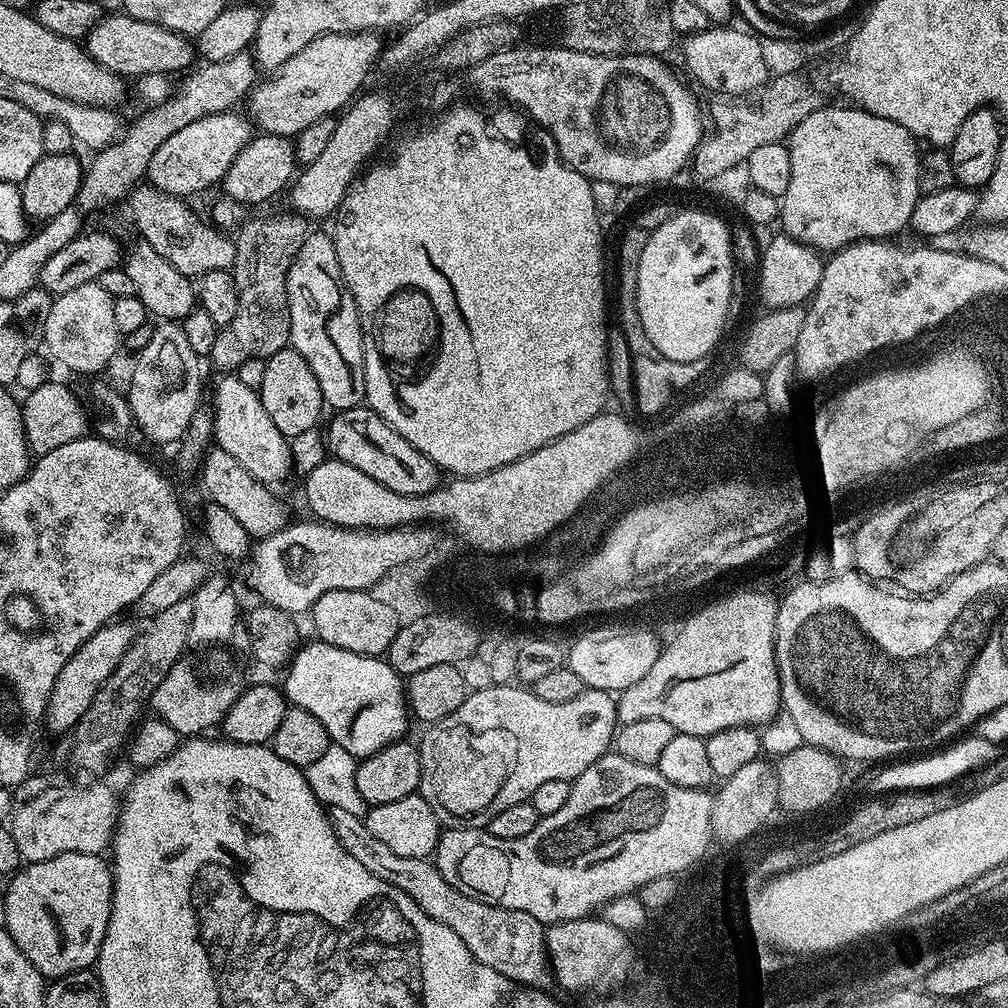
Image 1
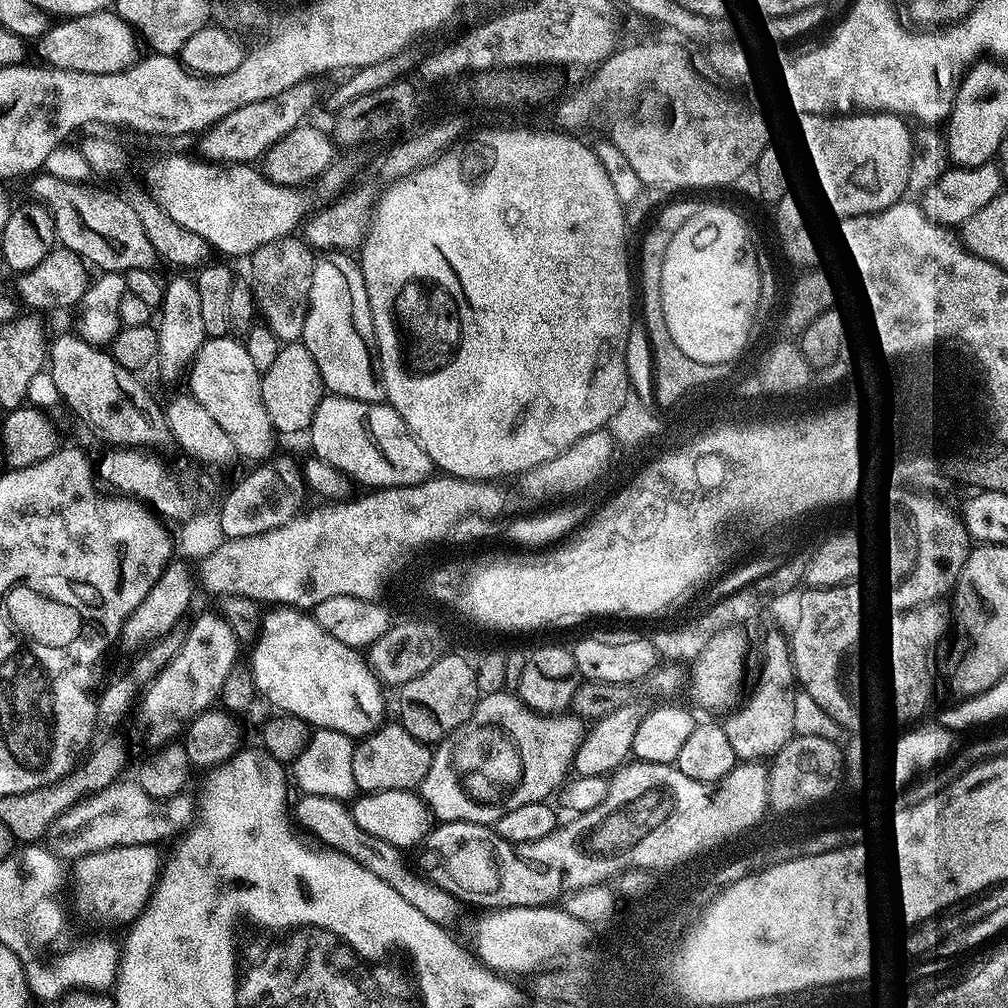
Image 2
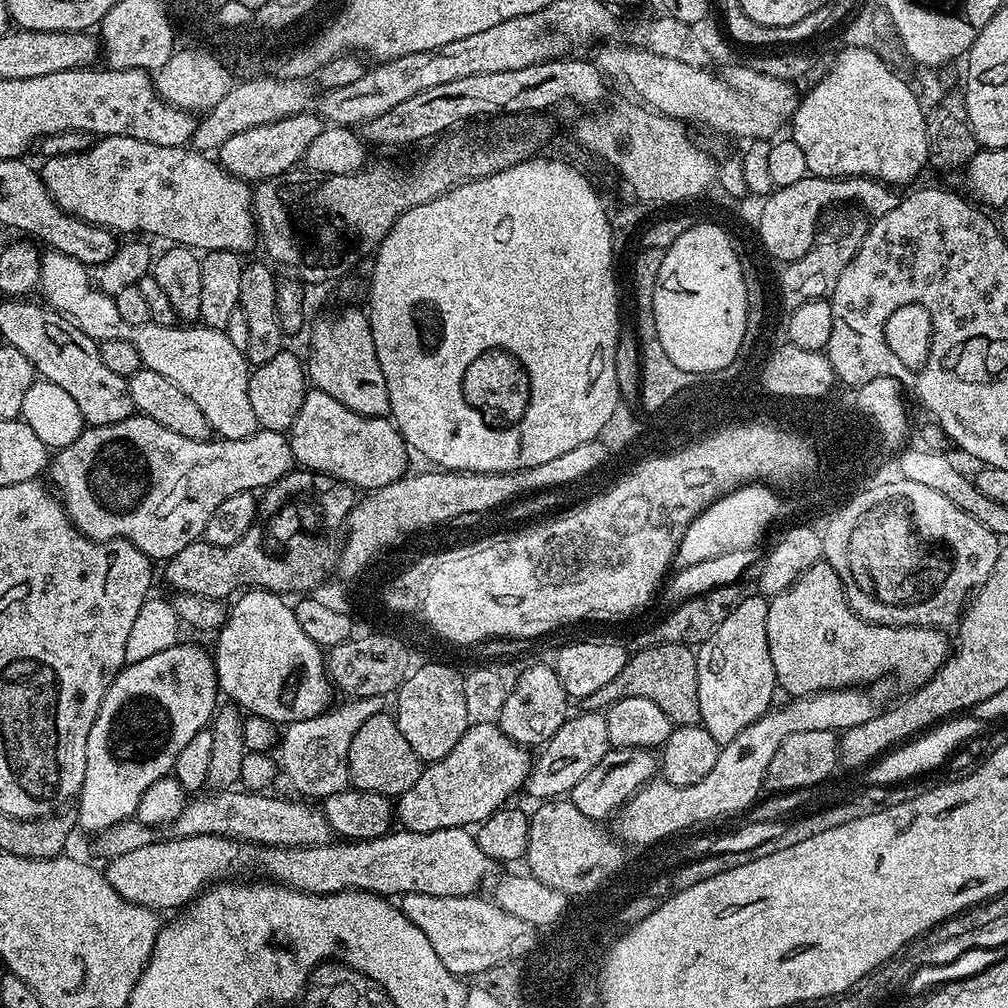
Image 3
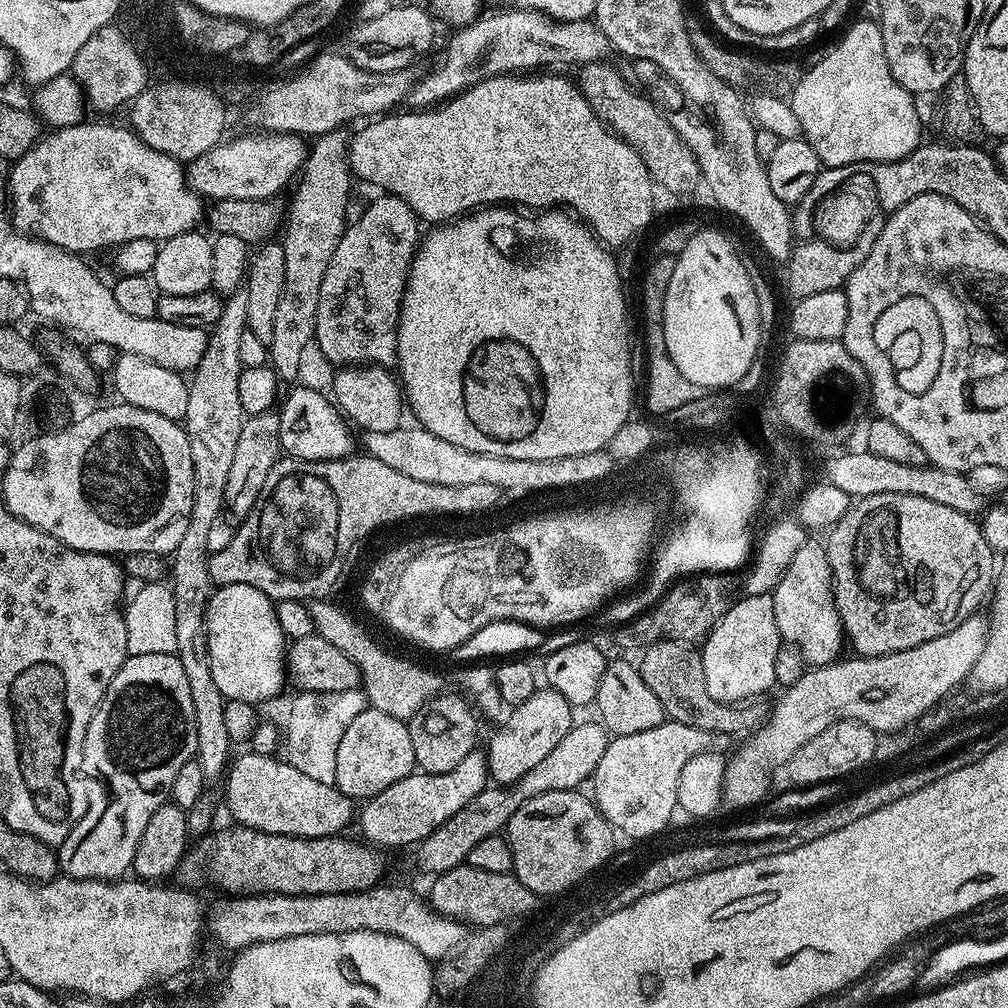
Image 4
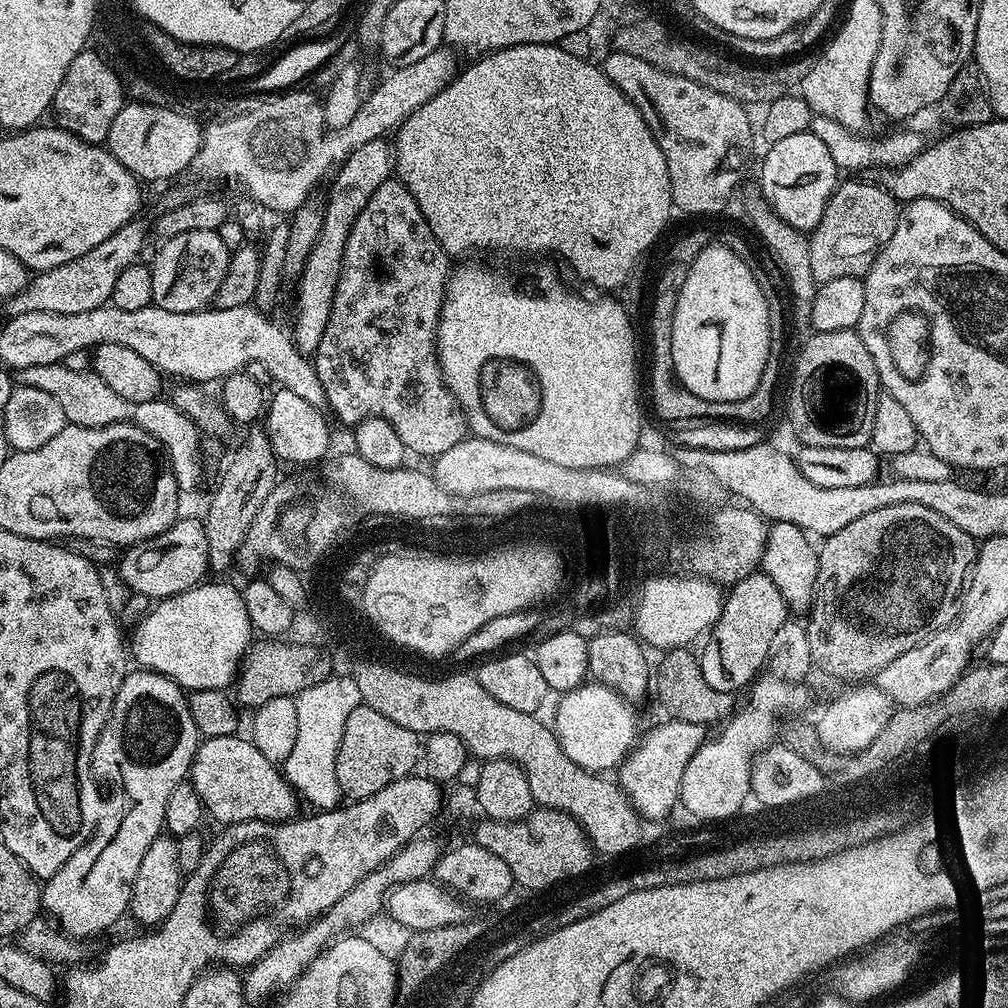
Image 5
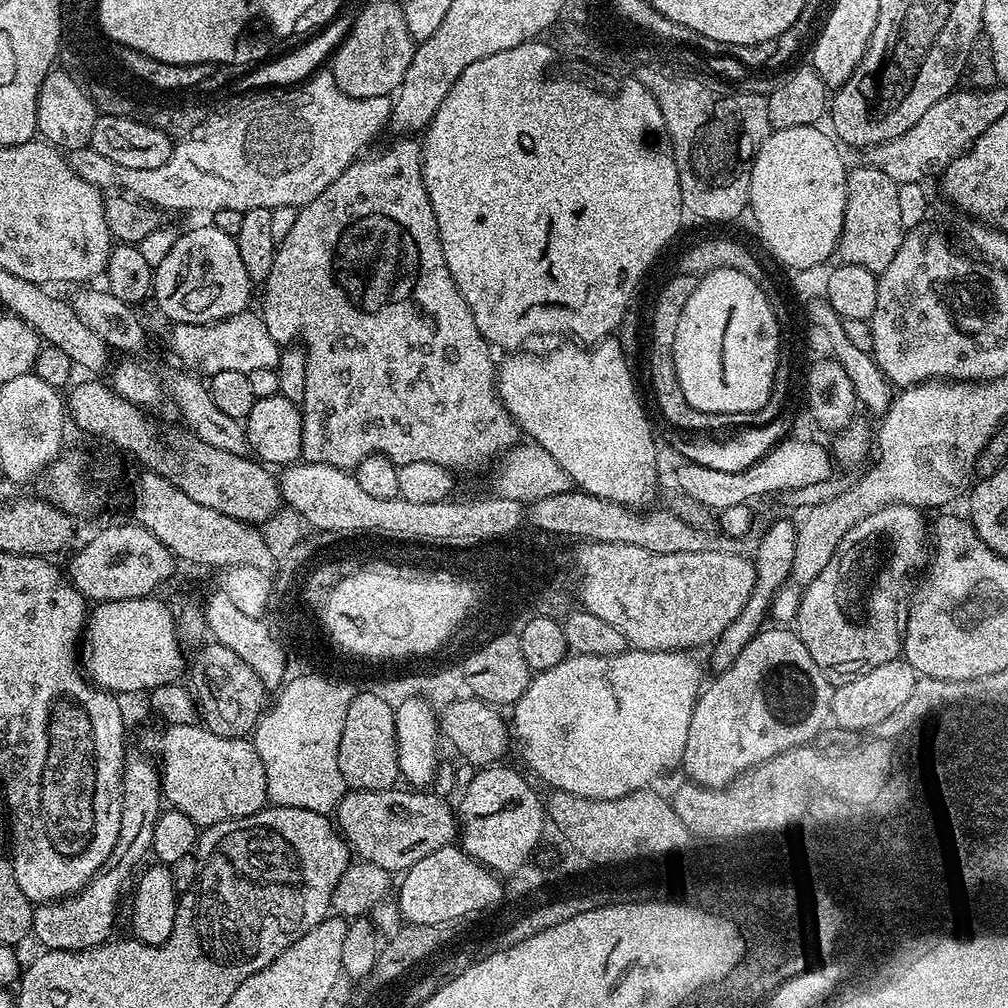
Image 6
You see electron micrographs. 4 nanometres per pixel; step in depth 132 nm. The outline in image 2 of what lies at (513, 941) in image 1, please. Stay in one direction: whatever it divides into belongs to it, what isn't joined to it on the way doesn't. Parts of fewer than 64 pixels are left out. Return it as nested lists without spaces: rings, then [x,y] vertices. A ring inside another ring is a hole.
[[[307,794],[301,795],[299,798],[301,800],[297,804],[295,801],[294,804],[294,820],[301,829],[304,827],[310,835],[317,836],[320,839],[317,841],[323,847],[330,848],[333,852],[340,852],[354,862],[366,866],[366,870],[370,870],[370,874],[378,874],[378,878],[382,878],[382,882],[386,882],[386,886],[390,886],[398,894],[402,894],[402,898],[406,898],[406,902],[410,902],[410,906],[414,906],[414,910],[418,910],[426,918],[430,918],[430,922],[452,926],[456,920],[457,900],[449,892],[442,890],[421,875],[419,871],[417,871],[418,873],[411,872],[407,862],[404,861],[405,853],[401,849],[390,846],[390,842],[382,842],[382,838],[374,838],[374,834],[366,834],[366,830],[362,830],[362,826],[358,826],[358,822],[354,822],[349,805],[345,801]]]

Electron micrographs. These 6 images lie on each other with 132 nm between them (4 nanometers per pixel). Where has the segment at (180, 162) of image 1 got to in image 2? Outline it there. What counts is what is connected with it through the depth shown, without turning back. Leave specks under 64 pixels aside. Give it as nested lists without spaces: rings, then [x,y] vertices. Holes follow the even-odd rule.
[[[303,80],[300,84],[290,86],[282,94],[274,94],[272,100],[250,102],[250,106],[242,106],[234,110],[234,114],[226,114],[199,137],[198,151],[205,161],[213,164],[246,164],[251,165],[259,161],[270,146],[274,146],[283,136],[290,134],[290,130],[301,127],[305,123],[304,115],[317,106],[316,92],[312,89],[312,80]]]

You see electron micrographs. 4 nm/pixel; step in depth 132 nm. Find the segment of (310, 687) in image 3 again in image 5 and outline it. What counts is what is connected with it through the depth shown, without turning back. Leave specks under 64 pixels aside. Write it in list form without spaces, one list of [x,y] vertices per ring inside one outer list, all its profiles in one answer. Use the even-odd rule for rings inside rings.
[[[201,582],[196,585],[196,587],[186,590],[182,594],[177,596],[168,596],[164,600],[157,600],[155,603],[148,608],[144,615],[140,616],[139,619],[135,621],[134,626],[136,629],[132,632],[132,640],[130,636],[130,656],[133,661],[136,660],[141,669],[151,670],[162,674],[166,678],[170,678],[175,682],[175,684],[180,685],[181,688],[185,690],[191,690],[197,692],[198,690],[206,690],[207,688],[218,688],[221,690],[227,689],[235,681],[237,671],[243,661],[244,653],[248,651],[250,645],[254,640],[254,629],[250,618],[246,614],[246,604],[239,587],[231,588],[228,584],[208,584],[209,582]]]

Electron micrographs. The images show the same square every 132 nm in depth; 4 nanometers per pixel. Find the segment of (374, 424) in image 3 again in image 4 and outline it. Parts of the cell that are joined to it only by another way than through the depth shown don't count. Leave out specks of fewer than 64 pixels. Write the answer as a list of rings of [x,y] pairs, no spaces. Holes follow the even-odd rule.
[[[301,386],[292,389],[284,405],[282,400],[278,408],[281,449],[298,460],[342,460],[349,455],[353,451],[352,440],[348,437],[349,425],[333,401],[325,393],[312,389]]]

